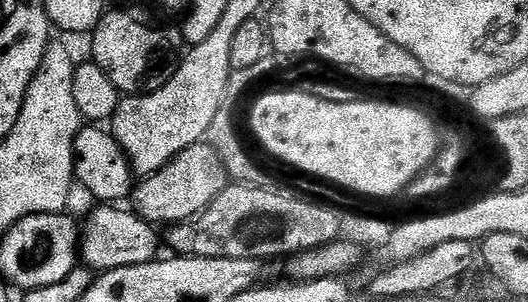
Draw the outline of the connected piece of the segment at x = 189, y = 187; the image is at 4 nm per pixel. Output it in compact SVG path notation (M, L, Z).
M199 141L179 152L163 169L149 177L142 177L132 191L131 206L137 217L145 222L157 228L168 228L203 213L217 199L219 192L225 190L226 185L224 164L209 145Z

